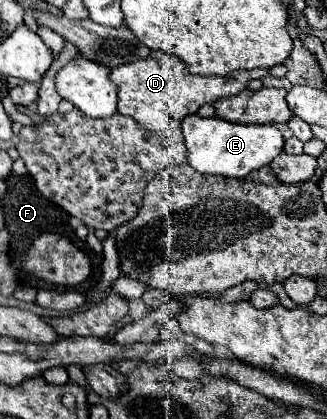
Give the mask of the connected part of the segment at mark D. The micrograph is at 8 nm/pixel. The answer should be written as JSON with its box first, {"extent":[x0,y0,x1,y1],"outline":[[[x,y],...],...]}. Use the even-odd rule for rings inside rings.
{"extent":[110,50,268,132],"outline":[[[154,50],[146,56],[146,60],[110,68],[110,80],[116,84],[120,94],[120,114],[134,118],[140,128],[152,132],[178,128],[182,118],[188,114],[196,114],[204,102],[214,104],[220,98],[236,96],[248,86],[250,80],[264,78],[266,74],[268,70],[238,70],[230,72],[230,76],[196,76],[186,70],[186,64],[182,64],[182,60]]]}

